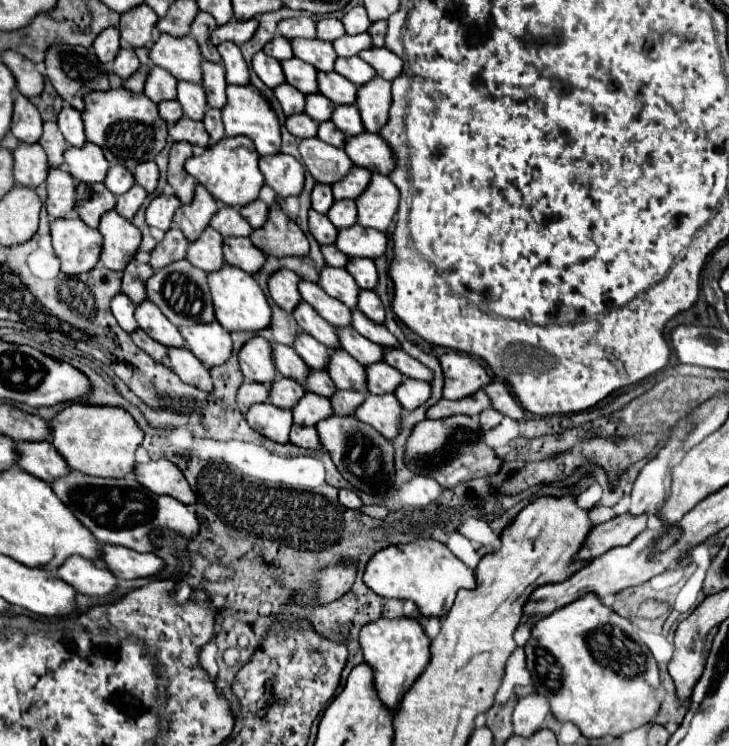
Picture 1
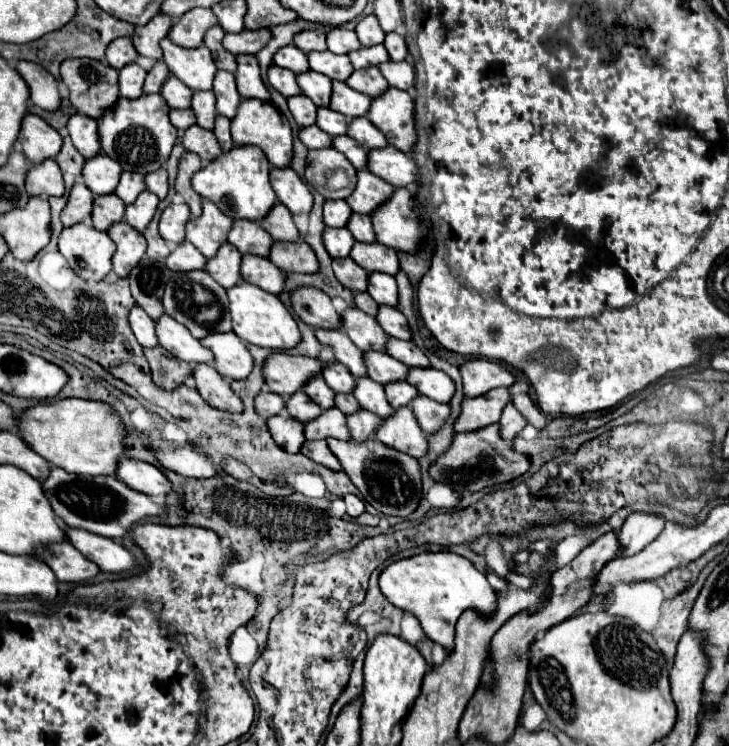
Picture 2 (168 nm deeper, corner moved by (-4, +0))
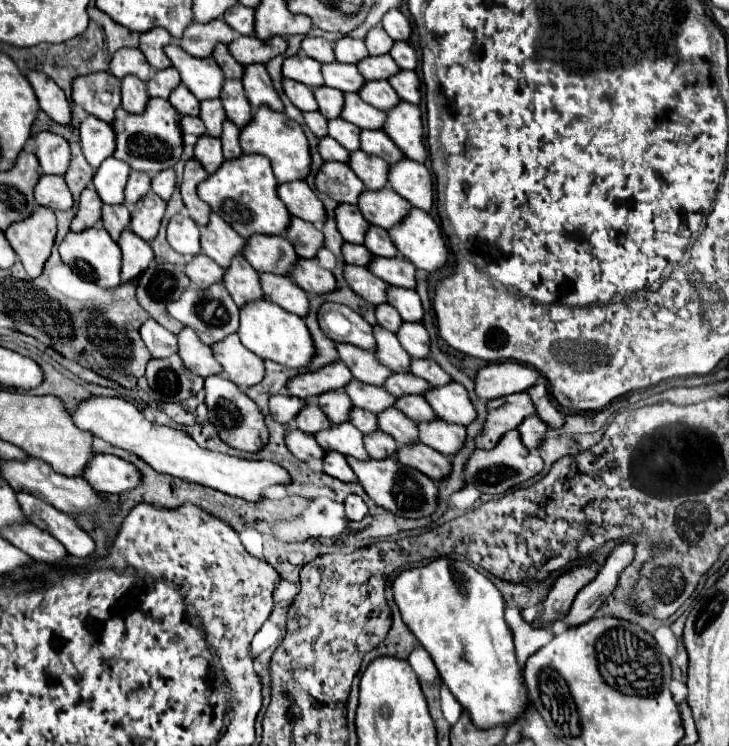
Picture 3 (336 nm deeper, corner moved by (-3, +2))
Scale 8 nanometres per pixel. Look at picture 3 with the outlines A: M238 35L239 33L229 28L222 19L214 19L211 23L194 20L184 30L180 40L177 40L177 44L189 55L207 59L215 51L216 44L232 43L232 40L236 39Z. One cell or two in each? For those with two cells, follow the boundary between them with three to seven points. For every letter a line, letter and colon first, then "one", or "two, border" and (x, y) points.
A: one

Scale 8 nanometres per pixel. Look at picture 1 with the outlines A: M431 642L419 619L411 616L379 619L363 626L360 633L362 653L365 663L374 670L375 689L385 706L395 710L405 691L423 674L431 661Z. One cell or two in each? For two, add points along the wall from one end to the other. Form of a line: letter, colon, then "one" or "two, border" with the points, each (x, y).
A: one

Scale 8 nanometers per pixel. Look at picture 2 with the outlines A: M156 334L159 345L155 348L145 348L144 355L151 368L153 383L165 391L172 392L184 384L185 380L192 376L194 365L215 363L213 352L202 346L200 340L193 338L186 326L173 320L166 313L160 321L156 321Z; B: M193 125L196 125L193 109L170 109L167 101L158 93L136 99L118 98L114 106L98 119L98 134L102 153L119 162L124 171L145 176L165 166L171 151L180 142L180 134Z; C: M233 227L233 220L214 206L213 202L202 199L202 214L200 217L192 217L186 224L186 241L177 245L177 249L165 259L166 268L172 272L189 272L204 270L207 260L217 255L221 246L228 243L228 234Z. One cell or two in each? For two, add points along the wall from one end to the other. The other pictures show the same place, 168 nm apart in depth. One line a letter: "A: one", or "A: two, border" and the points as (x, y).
A: two, border (159, 345), (182, 361), (193, 365)
B: two, border (170, 109), (169, 121), (179, 134)
C: two, border (186, 241), (189, 241), (208, 258)

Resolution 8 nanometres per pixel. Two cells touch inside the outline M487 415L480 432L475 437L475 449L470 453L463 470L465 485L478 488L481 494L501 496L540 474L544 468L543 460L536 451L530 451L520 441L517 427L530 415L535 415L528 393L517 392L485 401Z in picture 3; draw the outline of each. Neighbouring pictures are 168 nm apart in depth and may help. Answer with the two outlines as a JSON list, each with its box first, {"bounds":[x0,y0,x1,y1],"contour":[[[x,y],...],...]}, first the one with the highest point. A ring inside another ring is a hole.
[{"bounds":[475,391,535,449],"contour":[[[526,391],[485,401],[485,405],[485,422],[475,437],[475,447],[481,449],[494,448],[502,435],[517,429],[528,416],[535,415],[535,405]]]},{"bounds":[463,430,544,496],"contour":[[[511,430],[502,435],[496,446],[491,449],[481,449],[475,447],[470,453],[463,470],[465,485],[478,488],[481,494],[501,496],[507,491],[511,491],[530,480],[536,474],[540,474],[544,468],[543,460],[536,451],[530,451],[527,446],[520,441],[520,434]]]}]

